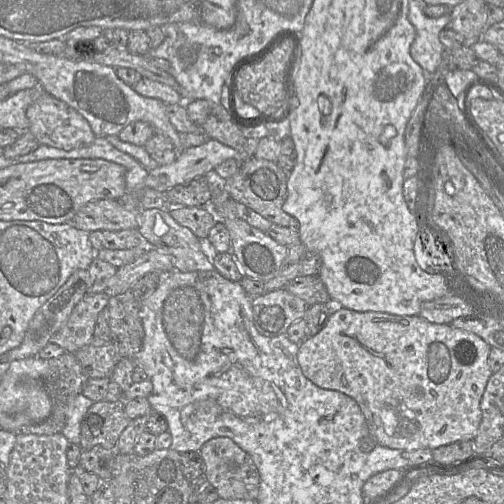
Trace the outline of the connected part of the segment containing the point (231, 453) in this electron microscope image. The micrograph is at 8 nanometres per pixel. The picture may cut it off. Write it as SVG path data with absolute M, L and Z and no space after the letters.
M228 437L212 438L201 447L204 462L204 476L216 489L220 498L257 500L260 489L260 475L248 453Z

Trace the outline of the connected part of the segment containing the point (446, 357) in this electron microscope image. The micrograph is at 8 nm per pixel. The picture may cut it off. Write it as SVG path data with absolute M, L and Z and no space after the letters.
M342 307L330 315L326 325L317 334L306 337L299 343L297 360L303 375L316 386L339 391L357 402L366 419L370 435L377 444L404 451L434 450L457 441L471 441L476 437L482 420L481 399L487 382L493 374L488 364L490 349L491 346L476 334L456 328L451 324L432 323L419 315L401 316L376 311L359 312Z

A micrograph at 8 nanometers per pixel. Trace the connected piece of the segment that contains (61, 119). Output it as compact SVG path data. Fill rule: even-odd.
M42 93L42 95L28 107L26 116L29 121L27 131L36 138L40 145L70 151L88 146L96 139L96 135L89 123L81 114L65 102L47 93Z

